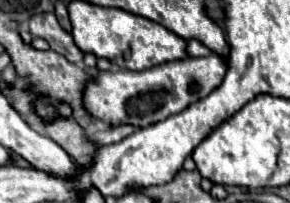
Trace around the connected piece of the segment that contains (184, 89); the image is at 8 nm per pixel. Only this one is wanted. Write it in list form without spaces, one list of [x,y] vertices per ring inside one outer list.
[[[219,54],[165,62],[141,72],[103,72],[95,76],[93,82],[89,82],[89,86],[85,88],[83,102],[95,120],[103,120],[107,124],[135,124],[143,128],[153,122],[165,120],[169,114],[177,114],[189,104],[205,98],[213,88],[221,86],[225,72],[227,58]]]

